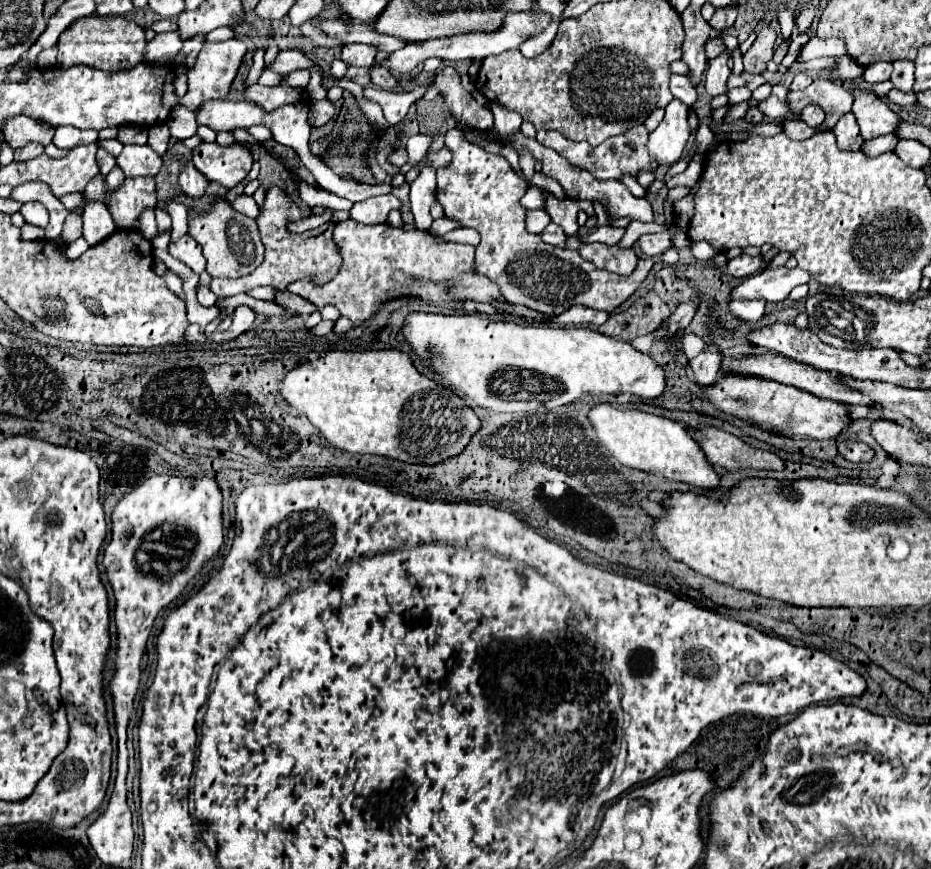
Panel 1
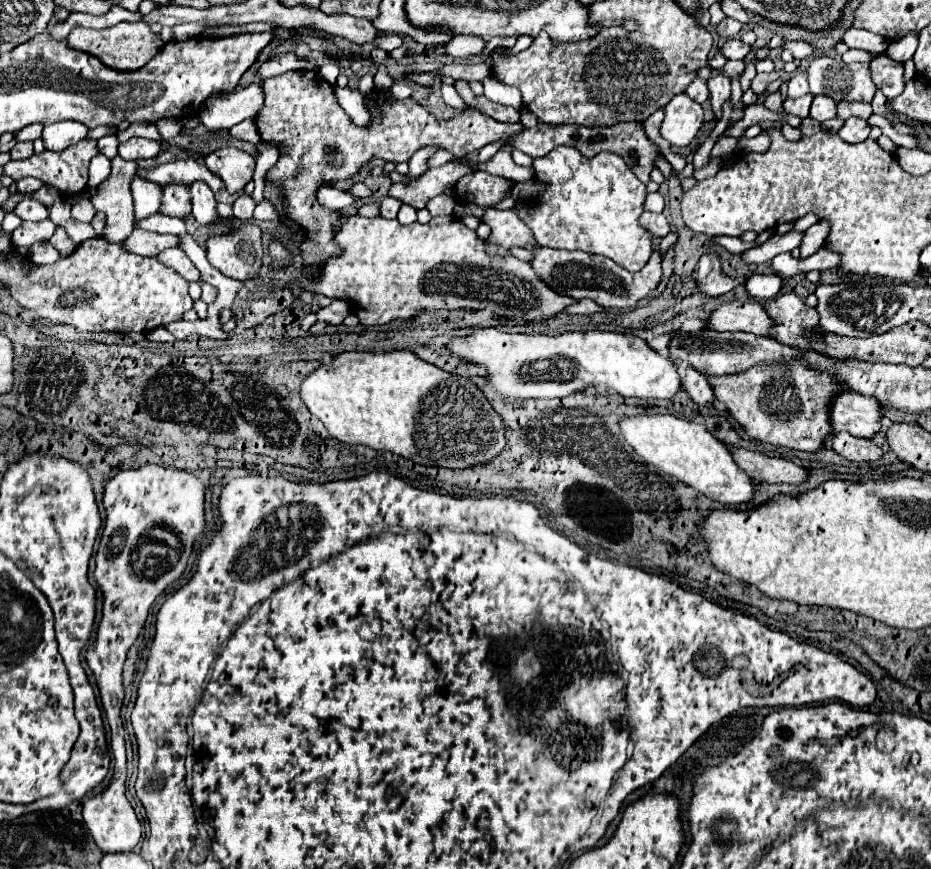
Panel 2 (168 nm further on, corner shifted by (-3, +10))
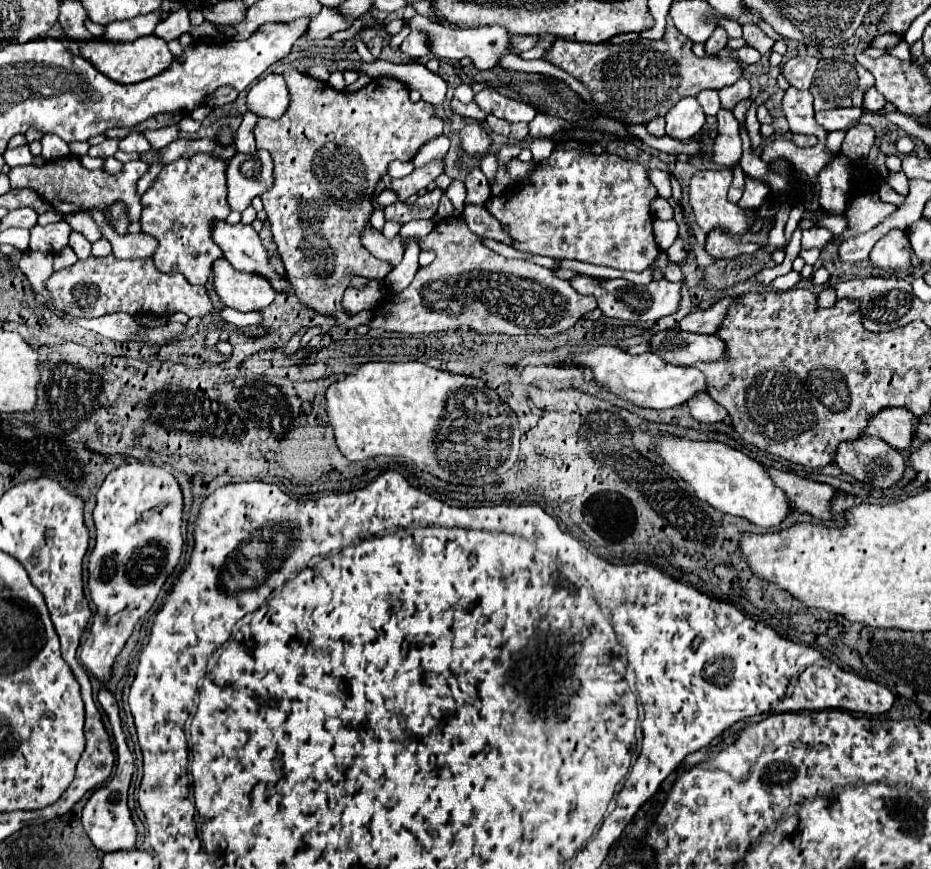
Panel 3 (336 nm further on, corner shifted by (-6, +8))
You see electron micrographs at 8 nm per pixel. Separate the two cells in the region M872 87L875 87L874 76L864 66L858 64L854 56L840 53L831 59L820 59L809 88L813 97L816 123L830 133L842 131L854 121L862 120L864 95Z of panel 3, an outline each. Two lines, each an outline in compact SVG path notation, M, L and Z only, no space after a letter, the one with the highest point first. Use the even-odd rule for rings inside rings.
M852 55L832 56L831 59L820 59L817 70L809 88L812 93L815 111L845 108L863 107L864 95L869 88L875 87L875 79L869 70L856 62Z
M845 107L827 110L815 111L815 121L827 133L832 131L842 131L843 128L851 125L854 121L860 121L863 118L861 107Z

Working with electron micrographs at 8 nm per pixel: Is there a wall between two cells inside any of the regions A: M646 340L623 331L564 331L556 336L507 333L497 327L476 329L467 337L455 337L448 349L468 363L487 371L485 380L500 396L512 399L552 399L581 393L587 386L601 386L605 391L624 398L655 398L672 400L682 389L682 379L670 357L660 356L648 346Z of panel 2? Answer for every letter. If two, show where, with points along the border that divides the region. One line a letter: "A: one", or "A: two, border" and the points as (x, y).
A: one

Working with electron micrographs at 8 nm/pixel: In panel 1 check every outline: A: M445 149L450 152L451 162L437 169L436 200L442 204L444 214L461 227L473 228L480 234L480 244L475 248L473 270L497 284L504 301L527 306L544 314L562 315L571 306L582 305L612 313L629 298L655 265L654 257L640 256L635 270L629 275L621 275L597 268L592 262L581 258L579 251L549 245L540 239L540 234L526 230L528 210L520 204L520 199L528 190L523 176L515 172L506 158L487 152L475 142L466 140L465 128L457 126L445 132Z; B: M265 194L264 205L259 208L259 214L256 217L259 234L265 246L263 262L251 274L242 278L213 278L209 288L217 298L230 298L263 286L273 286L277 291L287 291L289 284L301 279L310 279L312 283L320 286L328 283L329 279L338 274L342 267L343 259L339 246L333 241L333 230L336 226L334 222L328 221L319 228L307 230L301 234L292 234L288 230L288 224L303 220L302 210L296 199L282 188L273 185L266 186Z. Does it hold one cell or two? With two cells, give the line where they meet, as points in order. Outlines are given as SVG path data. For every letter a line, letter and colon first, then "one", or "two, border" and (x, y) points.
A: one
B: one

